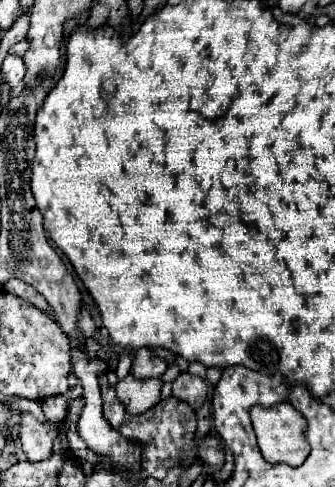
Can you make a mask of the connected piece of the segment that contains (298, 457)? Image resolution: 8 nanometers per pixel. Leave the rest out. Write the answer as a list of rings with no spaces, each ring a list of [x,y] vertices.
[[[280,402],[270,408],[255,405],[250,410],[250,417],[258,446],[262,450],[262,456],[270,462],[284,462],[290,466],[300,466],[304,458],[308,456],[308,444],[302,436],[304,432],[304,416],[298,414],[298,410],[292,406],[292,402]]]

